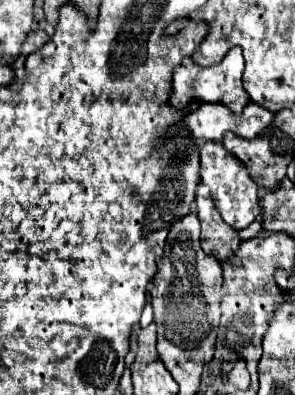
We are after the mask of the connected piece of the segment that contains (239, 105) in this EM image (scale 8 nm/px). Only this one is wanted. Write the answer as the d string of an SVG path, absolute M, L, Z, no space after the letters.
M232 47L228 55L214 67L200 67L190 57L186 57L180 63L180 67L172 73L172 93L170 93L168 103L174 109L178 109L178 107L188 107L194 99L198 99L198 103L200 101L202 103L222 103L230 111L240 113L250 103L242 87L242 71L244 71L244 57L242 57L240 47Z

